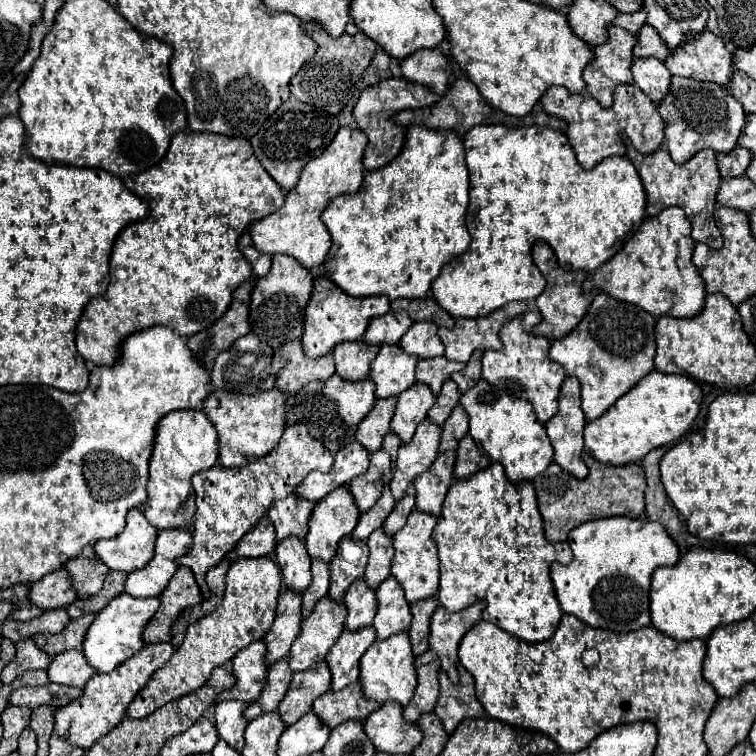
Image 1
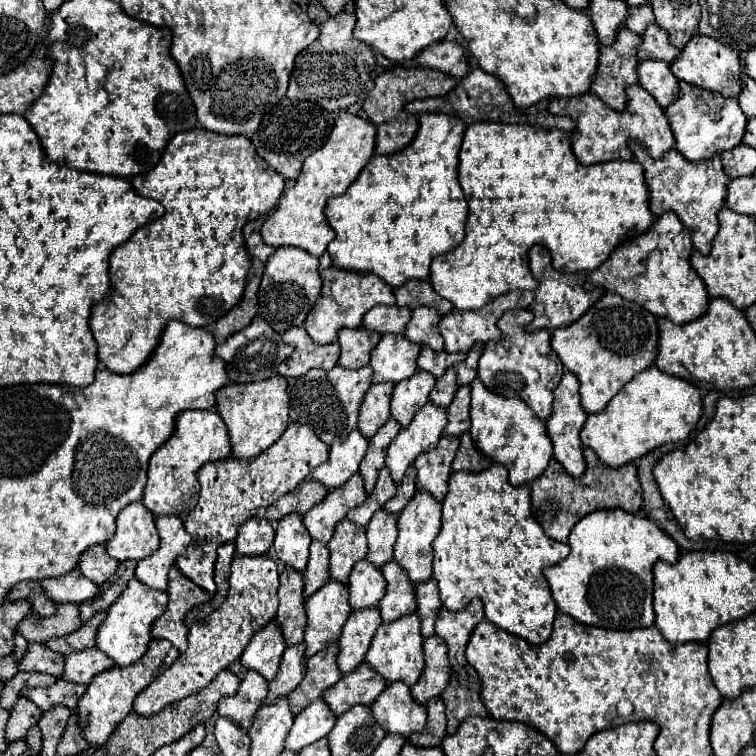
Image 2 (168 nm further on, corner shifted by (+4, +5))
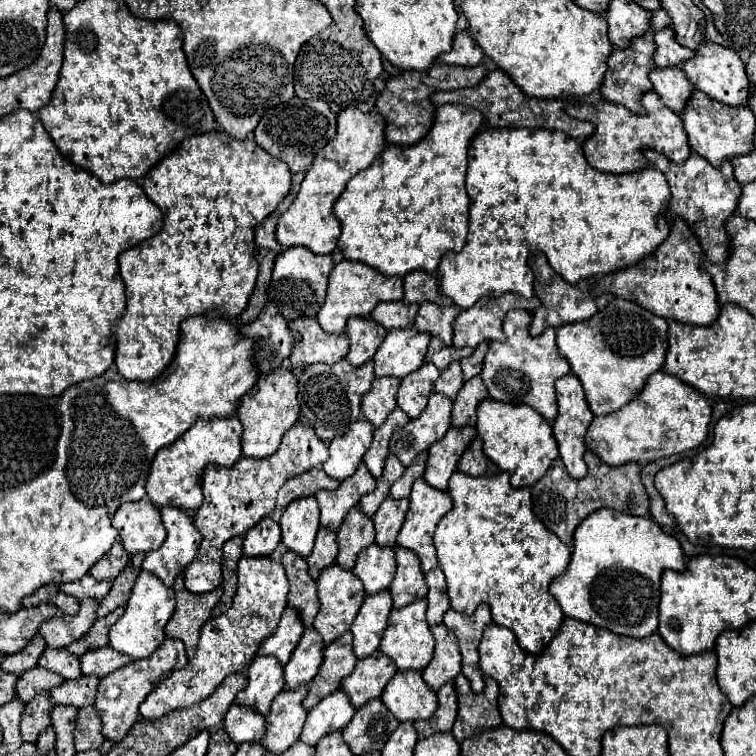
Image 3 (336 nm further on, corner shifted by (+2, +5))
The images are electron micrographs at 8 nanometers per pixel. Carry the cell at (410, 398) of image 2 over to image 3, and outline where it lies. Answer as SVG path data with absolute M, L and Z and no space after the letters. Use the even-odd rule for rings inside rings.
M423 363L417 371L409 373L401 381L401 387L397 393L397 405L405 409L405 413L411 419L419 417L421 411L425 409L437 377L439 377L439 369L431 363Z

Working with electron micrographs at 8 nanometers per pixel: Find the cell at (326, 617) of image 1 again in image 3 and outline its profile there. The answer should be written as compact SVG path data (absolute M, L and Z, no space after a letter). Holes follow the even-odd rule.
M337 563L325 567L317 579L317 589L319 589L319 601L321 601L321 609L313 621L313 627L315 631L321 633L325 645L333 643L337 637L341 637L343 633L349 631L351 623L355 621L357 613L359 613L359 607L365 599L365 589L363 589L363 583L359 581L359 577L349 571L349 569L343 569L339 567Z

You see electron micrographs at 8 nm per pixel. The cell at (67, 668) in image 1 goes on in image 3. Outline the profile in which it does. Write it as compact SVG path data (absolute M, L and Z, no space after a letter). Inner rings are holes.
M107 645L107 647L103 647L103 649L85 653L85 655L81 657L81 671L83 671L83 675L105 677L105 675L109 675L111 671L129 665L131 661L133 661L133 659L131 659L129 655L119 653L119 651L115 651L113 647Z

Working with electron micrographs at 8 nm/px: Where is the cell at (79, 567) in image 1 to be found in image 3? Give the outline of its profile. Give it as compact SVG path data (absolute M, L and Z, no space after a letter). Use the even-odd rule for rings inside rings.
M115 543L111 547L111 551L89 571L91 577L103 581L103 579L115 579L125 567L127 567L127 561L129 561L129 555L125 553L123 545L121 543Z

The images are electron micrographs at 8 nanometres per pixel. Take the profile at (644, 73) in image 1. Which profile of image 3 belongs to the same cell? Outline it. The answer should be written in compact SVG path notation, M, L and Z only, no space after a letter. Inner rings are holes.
M653 69L649 75L655 93L661 97L661 101L675 113L683 113L687 99L691 97L693 85L685 77L683 69Z

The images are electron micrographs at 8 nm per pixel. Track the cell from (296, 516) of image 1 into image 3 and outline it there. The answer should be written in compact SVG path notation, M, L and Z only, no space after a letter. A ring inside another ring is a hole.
M309 469L297 477L291 477L285 485L283 491L289 495L289 499L299 499L299 497L311 497L319 489L335 489L339 481L331 479L323 469Z

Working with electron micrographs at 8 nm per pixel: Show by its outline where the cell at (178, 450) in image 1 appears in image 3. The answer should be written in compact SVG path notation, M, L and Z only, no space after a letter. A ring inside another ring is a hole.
M233 415L227 419L197 421L187 433L183 433L173 445L163 447L151 465L145 489L153 505L157 507L177 507L177 509L199 509L203 503L201 493L201 473L205 465L217 463L223 467L233 467L241 459L241 433L243 425Z

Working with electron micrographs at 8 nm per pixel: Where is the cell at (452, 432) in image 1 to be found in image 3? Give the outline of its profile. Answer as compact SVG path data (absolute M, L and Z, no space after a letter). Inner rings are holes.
M473 377L465 381L465 385L461 387L461 391L453 401L453 413L451 413L453 427L465 427L465 425L475 427L477 405L485 399L489 399L489 395L481 377Z

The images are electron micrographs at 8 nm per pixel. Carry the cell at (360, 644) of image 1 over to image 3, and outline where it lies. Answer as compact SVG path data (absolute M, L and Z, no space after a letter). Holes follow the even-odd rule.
M383 589L379 593L365 597L357 613L357 619L351 625L351 633L355 637L353 651L359 659L371 655L379 647L391 609L393 609L393 601L391 601L389 589Z

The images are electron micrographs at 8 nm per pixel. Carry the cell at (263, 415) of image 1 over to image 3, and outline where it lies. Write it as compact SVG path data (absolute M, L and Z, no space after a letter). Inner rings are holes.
M275 369L269 375L263 375L259 383L241 397L237 417L243 423L243 455L263 459L273 455L279 449L281 437L291 429L299 419L299 401L297 401L297 377L289 369Z

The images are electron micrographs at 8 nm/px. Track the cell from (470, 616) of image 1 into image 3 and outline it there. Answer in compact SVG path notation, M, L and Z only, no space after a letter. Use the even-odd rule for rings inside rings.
M487 603L479 605L473 615L463 615L463 613L449 609L443 617L443 623L459 639L459 647L463 655L463 675L471 681L473 691L481 693L485 683L483 683L483 673L479 667L479 643L483 637L483 629L491 625L489 605Z

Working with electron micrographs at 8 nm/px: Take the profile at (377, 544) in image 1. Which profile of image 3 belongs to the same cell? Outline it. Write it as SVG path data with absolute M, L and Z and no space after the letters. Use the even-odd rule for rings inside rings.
M387 497L377 513L373 515L375 531L377 531L377 543L379 545L393 545L395 537L405 521L405 513L409 509L409 499L391 499Z

